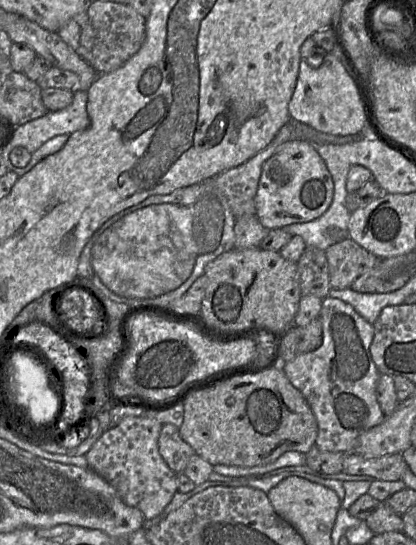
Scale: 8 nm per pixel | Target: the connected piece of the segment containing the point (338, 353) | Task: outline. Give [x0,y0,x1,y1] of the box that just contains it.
[278,296,385,454]

